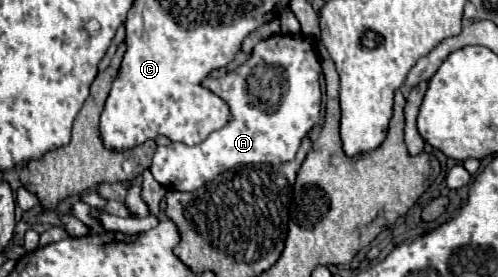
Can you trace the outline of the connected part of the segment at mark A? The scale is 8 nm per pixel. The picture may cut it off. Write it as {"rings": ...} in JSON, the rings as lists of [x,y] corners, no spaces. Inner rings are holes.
{"rings":[[[275,34],[267,40],[257,42],[245,64],[227,72],[221,78],[207,76],[203,80],[203,86],[207,90],[211,90],[215,96],[223,98],[229,104],[231,120],[223,128],[211,132],[207,140],[197,146],[185,146],[177,142],[169,146],[157,146],[153,164],[149,168],[153,178],[167,190],[193,192],[203,184],[211,182],[219,172],[225,172],[227,168],[233,168],[237,164],[281,164],[293,160],[301,140],[311,132],[315,122],[321,120],[321,74],[321,60],[315,50],[313,36]],[[271,70],[277,70],[277,74],[281,74],[283,78],[283,92],[275,110],[267,108],[263,78],[261,86],[259,78],[253,80],[253,74],[261,76]]]}

